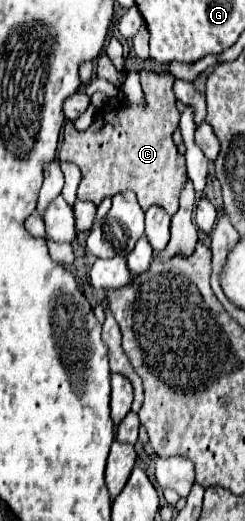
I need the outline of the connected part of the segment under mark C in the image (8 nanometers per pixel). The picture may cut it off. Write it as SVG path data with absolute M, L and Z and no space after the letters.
M140 71L140 81L142 81L142 89L148 103L144 109L130 107L130 105L106 109L104 105L96 111L98 115L94 115L94 123L86 131L76 131L72 123L66 123L66 133L64 133L64 141L58 155L60 155L60 161L76 163L82 171L82 183L78 187L80 201L92 201L100 205L104 197L112 197L122 191L134 191L142 209L148 209L150 205L158 205L172 217L178 211L180 191L184 189L188 181L185 157L178 152L172 141L172 133L176 131L178 121L180 121L180 111L176 107L176 97L172 91L174 75L166 71Z

